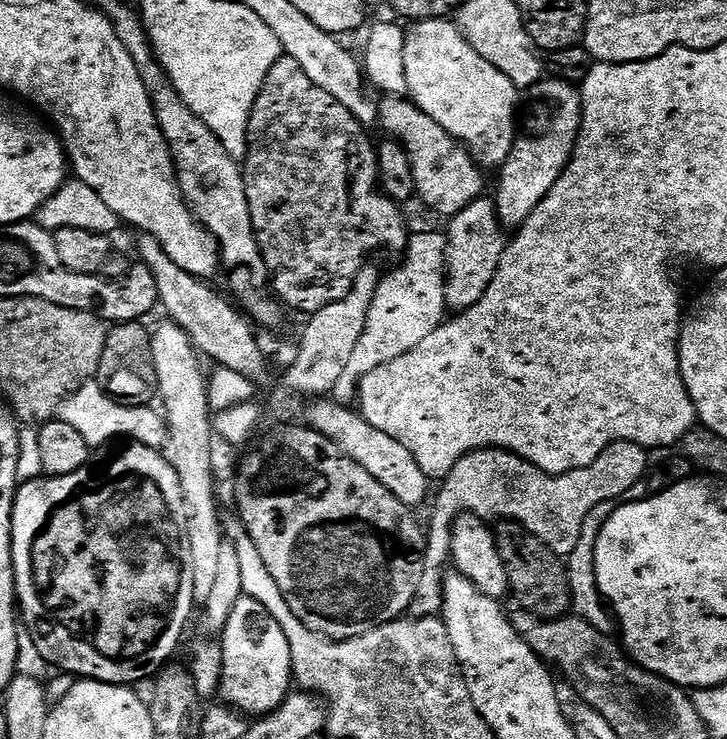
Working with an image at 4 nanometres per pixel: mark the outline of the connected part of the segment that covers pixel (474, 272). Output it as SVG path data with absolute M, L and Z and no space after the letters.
M481 198L470 202L466 210L447 221L446 262L444 263L444 303L447 311L459 314L470 310L486 294L506 247L506 236L496 213L496 201L492 198Z

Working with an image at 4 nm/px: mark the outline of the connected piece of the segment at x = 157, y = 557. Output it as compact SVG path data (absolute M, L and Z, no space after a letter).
M128 440L127 442L116 442L111 446L104 446L99 449L100 452L91 457L89 463L83 468L74 470L74 474L66 474L65 476L53 476L51 478L41 478L39 480L29 480L21 483L16 489L16 494L12 502L12 557L14 558L14 574L16 575L16 594L18 597L19 607L22 609L22 620L26 623L26 630L30 634L30 638L34 638L34 646L38 646L38 654L42 654L42 658L53 669L59 670L61 673L75 672L77 677L86 680L101 680L107 684L123 684L125 686L139 685L139 680L155 677L169 663L168 660L176 652L176 647L180 644L180 639L184 636L184 627L188 624L188 619L192 616L192 608L194 609L194 601L192 598L192 579L190 578L190 566L188 565L188 539L186 538L186 514L182 510L182 490L178 482L178 474L172 469L172 463L168 461L167 455L163 451L155 448L147 448L145 444L140 444L136 440Z

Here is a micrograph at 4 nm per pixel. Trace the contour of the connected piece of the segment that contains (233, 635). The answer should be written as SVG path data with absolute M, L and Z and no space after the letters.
M243 595L230 610L228 624L222 633L223 640L223 703L244 714L247 713L248 708L248 692L276 692L277 701L287 698L294 684L290 642L286 642L286 634L282 634L282 626L278 626L278 622L274 622L274 618L266 614L261 604L254 602L254 598Z

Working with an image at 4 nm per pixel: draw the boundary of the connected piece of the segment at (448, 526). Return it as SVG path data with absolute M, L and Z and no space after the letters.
M614 442L606 446L606 450L590 462L590 466L570 470L561 476L548 476L538 470L538 466L500 448L479 448L463 456L439 485L441 488L436 496L436 509L432 512L432 525L426 528L424 569L412 600L411 615L434 616L444 605L443 582L452 554L452 523L457 516L467 514L479 516L485 522L501 520L518 523L555 556L566 558L578 546L582 526L586 518L597 511L595 508L619 501L624 498L619 496L626 495L639 480L641 483L645 479L650 468L648 456L649 449L634 442Z

